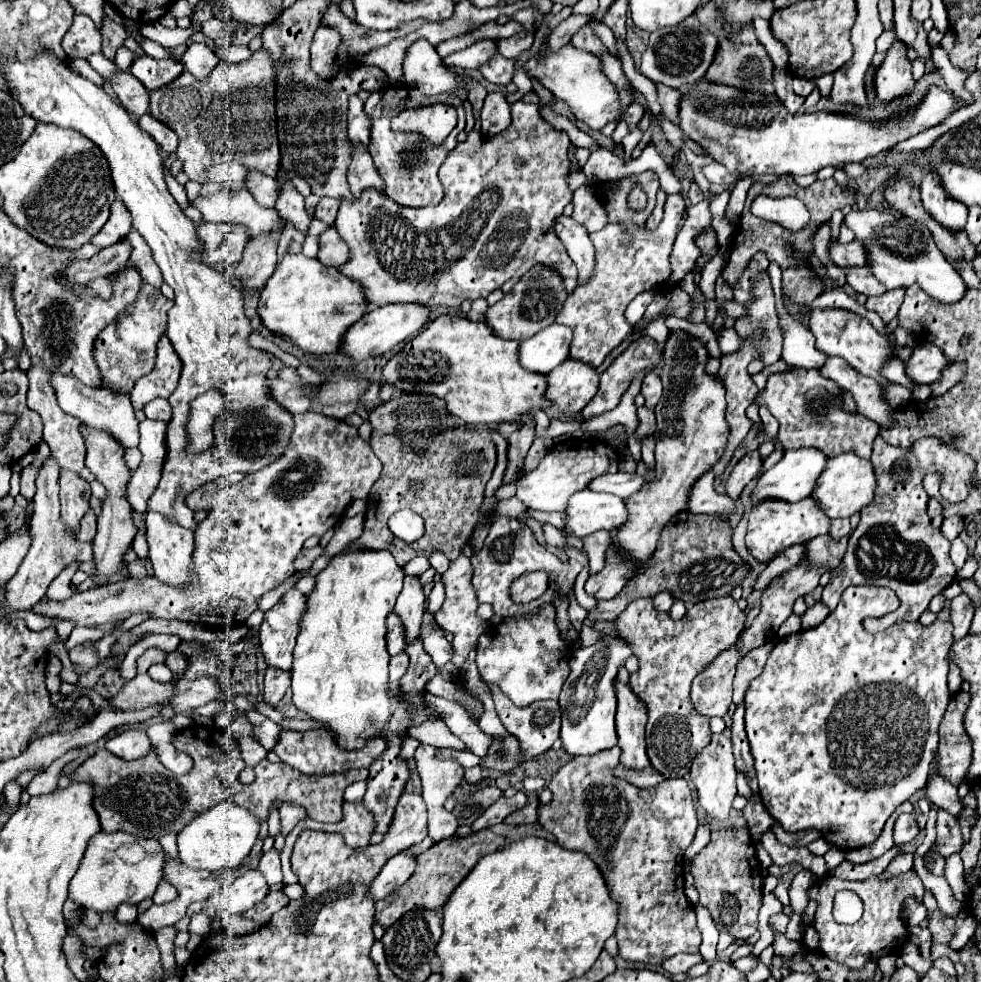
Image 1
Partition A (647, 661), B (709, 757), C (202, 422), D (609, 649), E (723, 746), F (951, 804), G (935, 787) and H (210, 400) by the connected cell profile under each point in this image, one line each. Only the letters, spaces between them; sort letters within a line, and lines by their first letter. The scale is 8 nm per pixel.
A
B E
C H
D
F G

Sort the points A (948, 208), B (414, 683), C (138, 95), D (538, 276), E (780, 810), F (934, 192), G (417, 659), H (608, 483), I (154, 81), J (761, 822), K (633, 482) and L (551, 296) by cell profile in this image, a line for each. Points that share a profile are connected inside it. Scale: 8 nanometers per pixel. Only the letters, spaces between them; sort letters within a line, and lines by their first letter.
A F
B G
C
D L
E
H K
I
J

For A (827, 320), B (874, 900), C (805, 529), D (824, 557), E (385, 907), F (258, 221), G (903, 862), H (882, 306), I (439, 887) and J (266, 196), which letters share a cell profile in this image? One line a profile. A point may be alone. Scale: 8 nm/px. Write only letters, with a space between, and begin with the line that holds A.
A
B
C
D
E I
F
G
H
J

